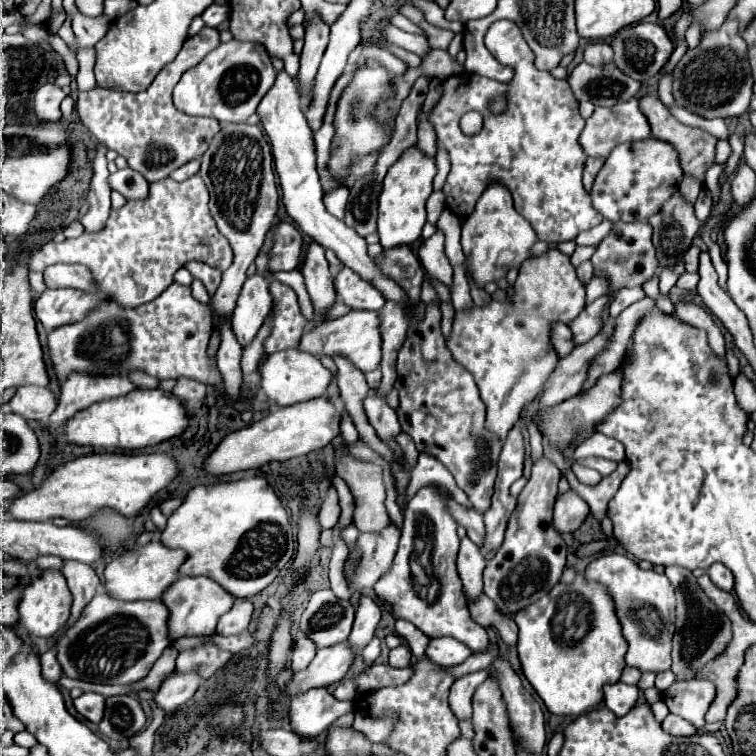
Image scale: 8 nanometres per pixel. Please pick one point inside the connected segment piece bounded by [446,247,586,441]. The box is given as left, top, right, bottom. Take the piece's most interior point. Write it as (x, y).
(506, 345)

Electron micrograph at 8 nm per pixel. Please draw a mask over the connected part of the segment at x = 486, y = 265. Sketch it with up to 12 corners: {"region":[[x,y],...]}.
{"region":[[490,183],[462,225],[478,287],[530,257],[536,233]]}

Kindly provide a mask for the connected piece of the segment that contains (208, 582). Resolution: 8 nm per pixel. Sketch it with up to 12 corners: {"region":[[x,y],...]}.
{"region":[[208,577],[162,593],[170,641],[212,635],[234,597]]}

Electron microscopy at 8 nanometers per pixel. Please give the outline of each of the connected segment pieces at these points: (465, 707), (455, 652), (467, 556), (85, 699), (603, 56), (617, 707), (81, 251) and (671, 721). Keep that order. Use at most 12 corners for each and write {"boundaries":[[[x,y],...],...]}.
{"boundaries":[[[488,671],[468,673],[450,689],[450,709],[458,721],[472,717],[474,689]],[[450,637],[430,639],[426,653],[438,665],[460,665],[472,655]],[[468,537],[456,563],[464,593],[482,595],[486,559]],[[82,693],[74,707],[88,721],[100,723],[106,697]],[[604,41],[590,42],[583,60],[590,65],[612,61],[612,47]],[[608,683],[604,703],[618,717],[638,699],[638,687]],[[200,175],[150,183],[106,227],[46,243],[30,269],[80,263],[98,289],[46,289],[46,331],[104,301],[134,309],[230,243]],[[668,715],[662,729],[670,735],[694,735],[692,723]]]}

